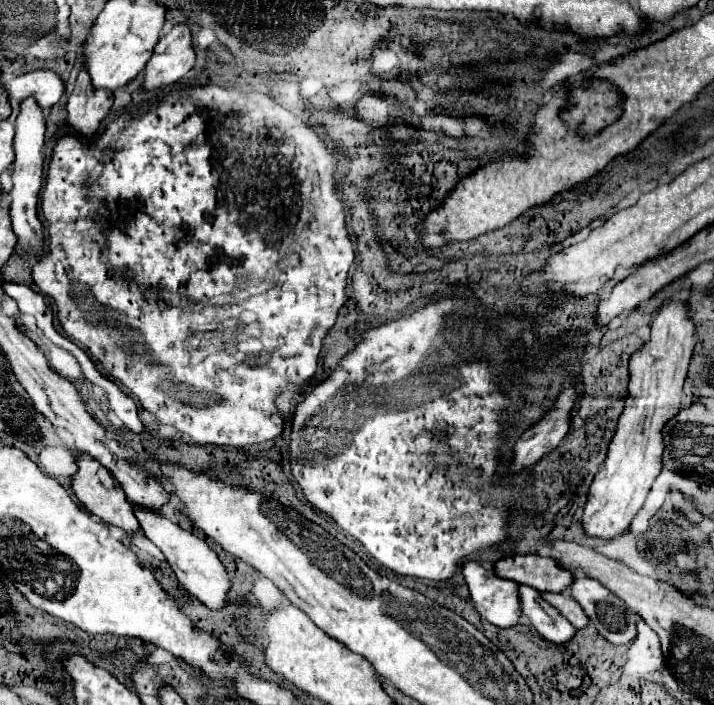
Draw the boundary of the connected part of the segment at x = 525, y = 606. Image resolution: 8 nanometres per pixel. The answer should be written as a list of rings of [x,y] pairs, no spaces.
[[[520,585],[520,603],[524,617],[544,639],[552,643],[566,643],[576,635],[578,629],[572,627],[572,623],[568,623],[564,615],[554,611],[554,607],[546,603],[536,589],[528,585]]]

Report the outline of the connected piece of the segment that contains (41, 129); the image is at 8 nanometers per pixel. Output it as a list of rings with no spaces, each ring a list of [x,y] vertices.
[[[28,97],[20,103],[18,107],[18,117],[16,117],[16,137],[14,137],[14,187],[10,191],[12,203],[10,203],[10,215],[12,215],[12,229],[18,235],[18,245],[16,249],[34,249],[42,251],[44,241],[42,241],[42,223],[38,221],[36,213],[36,203],[38,203],[38,193],[42,189],[44,181],[44,135],[46,135],[46,121],[44,121],[44,111],[36,103],[36,99]]]

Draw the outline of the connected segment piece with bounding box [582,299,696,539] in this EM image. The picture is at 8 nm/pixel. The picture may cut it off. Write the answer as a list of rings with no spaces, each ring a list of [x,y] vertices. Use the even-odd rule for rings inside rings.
[[[668,299],[652,321],[650,341],[630,357],[630,395],[618,419],[616,435],[608,445],[604,467],[596,473],[588,491],[588,503],[582,517],[588,535],[600,539],[614,539],[622,535],[644,505],[654,479],[664,469],[662,429],[676,417],[676,411],[688,405],[682,389],[694,345],[696,331],[688,317],[686,301]]]

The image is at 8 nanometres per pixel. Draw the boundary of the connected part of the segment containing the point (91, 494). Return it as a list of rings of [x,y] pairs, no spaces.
[[[80,455],[76,463],[78,463],[78,473],[74,475],[72,489],[74,489],[74,493],[78,495],[78,499],[84,503],[84,507],[86,507],[92,515],[100,517],[104,523],[116,525],[116,527],[124,529],[124,533],[126,533],[128,537],[132,537],[134,533],[138,533],[138,531],[140,531],[140,523],[138,523],[138,519],[136,519],[136,515],[134,515],[134,505],[126,499],[122,487],[116,485],[116,483],[114,483],[112,487],[106,485],[104,479],[100,477],[100,471],[102,471],[104,467],[102,467],[98,461],[94,461],[92,457]]]

